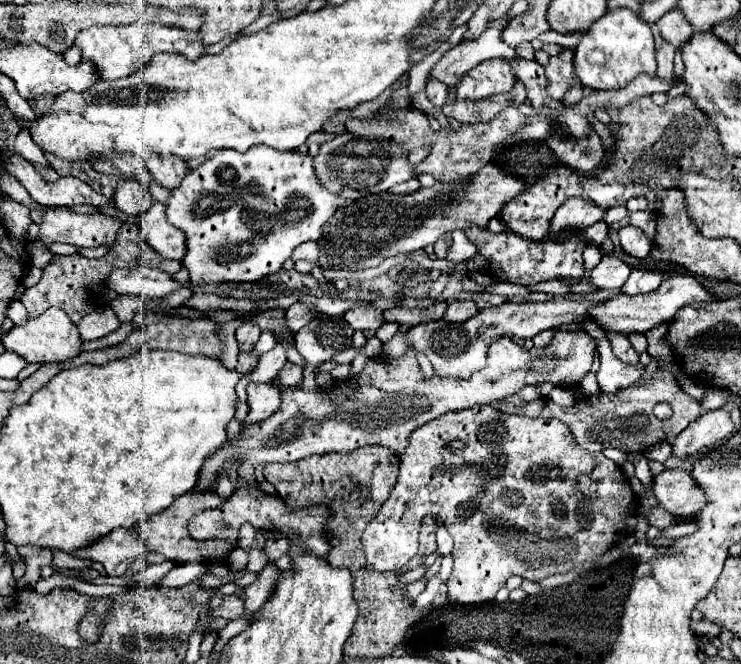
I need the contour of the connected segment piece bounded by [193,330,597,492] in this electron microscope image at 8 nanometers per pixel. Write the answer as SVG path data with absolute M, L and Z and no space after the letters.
M567 332L555 334L553 342L545 348L525 350L511 338L499 338L497 362L475 372L471 378L423 378L415 352L405 352L401 358L375 362L371 360L365 370L351 378L355 386L355 398L345 398L335 406L333 398L321 390L303 392L301 388L285 388L281 392L279 410L259 424L243 426L237 438L227 440L217 452L209 454L201 466L199 480L193 492L213 490L213 480L219 472L227 470L233 462L241 466L265 466L269 462L297 462L307 456L327 454L327 452L351 452L359 446L379 444L393 450L397 456L409 444L409 436L415 428L427 424L429 420L453 412L471 408L473 404L491 404L503 400L523 386L553 382L555 386L575 388L581 378L591 370L591 362L597 352L597 342L587 332Z

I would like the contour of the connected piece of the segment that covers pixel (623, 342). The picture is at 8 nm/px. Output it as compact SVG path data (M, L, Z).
M607 334L609 342L611 342L611 348L613 348L613 354L623 360L623 362L629 362L629 364L639 364L639 354L633 350L633 346L629 344L627 336L623 334Z

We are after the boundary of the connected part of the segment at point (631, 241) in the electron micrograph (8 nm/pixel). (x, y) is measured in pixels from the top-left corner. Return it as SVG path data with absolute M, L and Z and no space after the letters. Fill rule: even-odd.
M623 226L619 230L619 238L621 238L621 246L623 250L633 256L633 258L647 258L649 254L649 248L651 248L651 242L647 240L647 236L643 234L641 228L635 228L635 226Z

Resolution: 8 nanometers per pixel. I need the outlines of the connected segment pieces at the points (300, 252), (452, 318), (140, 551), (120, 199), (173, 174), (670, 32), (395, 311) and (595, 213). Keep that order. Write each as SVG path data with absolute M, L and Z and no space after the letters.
M307 242L307 244L301 244L293 256L293 260L317 260L319 258L319 248L317 248L317 242Z
M457 300L457 302L451 302L447 312L445 312L445 320L447 322L463 322L463 320L469 320L471 316L475 316L479 310L477 310L477 304L473 300Z
M117 528L103 540L73 552L79 558L93 558L101 562L109 576L123 576L133 560L147 560L149 548L133 528Z
M125 178L117 184L115 194L113 194L113 202L115 202L115 210L129 214L133 218L143 216L145 210L153 204L149 190L141 188L141 184L131 178Z
M151 156L147 160L147 166L155 182L159 182L167 190L175 190L181 184L183 176L189 172L187 162L179 156Z
M675 10L667 12L665 16L661 16L661 18L657 20L657 26L659 26L659 32L661 32L663 40L671 42L671 44L677 46L677 48L683 46L683 44L689 40L691 32L693 32L691 24L687 24L687 22L683 20L683 14L681 14L681 12L675 12Z
M394 307L384 312L386 322L396 322L399 325L416 326L420 324L422 317L423 310L419 308Z
M569 198L563 202L563 206L557 208L551 226L549 226L549 238L557 238L563 232L569 230L585 230L587 226L603 220L605 210L595 208L589 200L583 198Z

